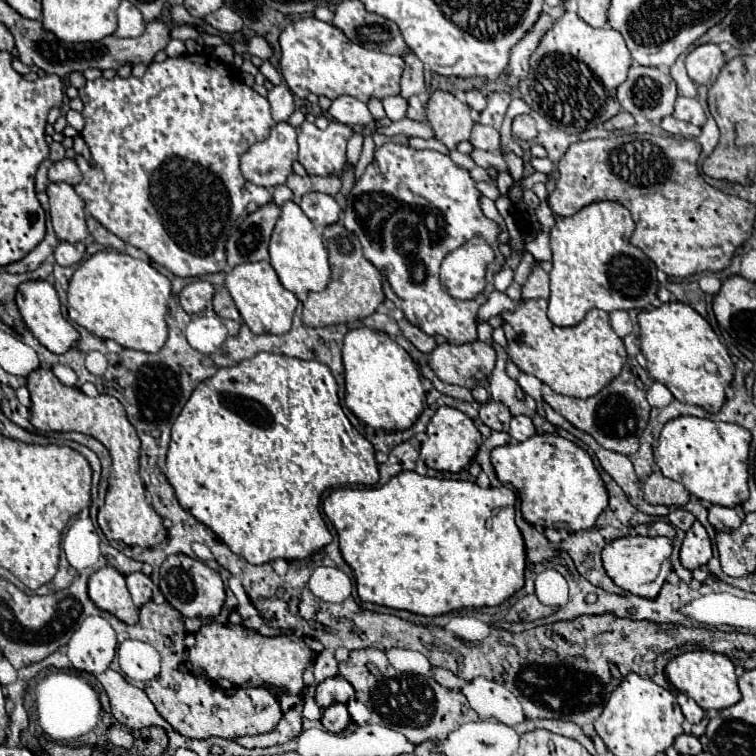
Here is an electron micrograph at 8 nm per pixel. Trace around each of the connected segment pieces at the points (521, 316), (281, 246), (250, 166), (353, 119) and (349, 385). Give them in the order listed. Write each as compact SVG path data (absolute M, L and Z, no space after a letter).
M523 298L515 310L503 312L503 330L507 336L507 354L519 366L519 370L537 376L555 392L575 398L595 396L615 376L619 376L627 354L623 340L609 324L609 316L603 310L589 310L587 316L575 326L555 326L545 314L545 298Z
M285 202L281 206L281 218L275 224L271 242L269 242L269 262L275 268L281 284L293 294L309 294L327 288L329 284L329 262L327 262L327 248L323 244L321 234L315 230L311 220L303 214L303 210L293 202Z
M287 122L275 124L269 138L253 144L241 156L241 172L245 180L273 188L285 184L287 176L293 172L291 164L297 160L297 134Z
M339 96L333 100L331 108L329 108L329 114L331 118L335 118L337 122L341 124L347 124L347 126L353 126L353 124L371 124L373 118L367 110L367 104L359 102L357 98L353 96Z
M371 328L349 330L343 338L343 364L345 404L361 422L387 432L415 424L425 408L426 392L415 362L393 338Z

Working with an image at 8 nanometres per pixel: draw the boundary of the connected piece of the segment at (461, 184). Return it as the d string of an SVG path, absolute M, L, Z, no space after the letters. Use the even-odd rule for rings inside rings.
M383 144L375 151L373 161L365 168L363 176L355 182L353 190L347 196L345 206L345 228L353 232L365 252L365 258L373 262L383 278L385 278L385 296L403 310L405 318L419 326L429 336L445 336L451 344L465 344L477 340L475 318L479 306L485 302L487 294L493 290L493 274L505 266L505 258L499 252L497 234L501 228L487 220L479 208L479 190L475 188L475 180L469 176L465 168L459 168L451 162L447 154L435 150L413 150L403 144ZM473 236L483 236L487 244L495 252L495 260L487 266L487 286L485 290L471 300L457 300L447 294L447 290L439 282L439 266L441 260L455 248L459 248L465 240Z

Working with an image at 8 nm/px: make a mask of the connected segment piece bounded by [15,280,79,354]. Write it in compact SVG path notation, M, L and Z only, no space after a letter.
M27 280L27 282L23 282L19 286L15 302L17 302L17 308L19 308L19 312L21 312L27 328L33 332L33 336L47 350L51 350L55 354L63 354L71 346L75 346L75 342L79 340L79 332L61 314L61 302L59 302L57 290L53 288L51 282L47 282L47 280Z

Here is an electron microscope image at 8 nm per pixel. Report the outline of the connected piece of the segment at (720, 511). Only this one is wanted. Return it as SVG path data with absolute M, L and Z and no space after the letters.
M711 506L709 508L709 522L713 524L713 528L717 532L721 532L721 530L735 530L735 528L739 528L739 524L743 520L737 516L737 512L733 508Z

